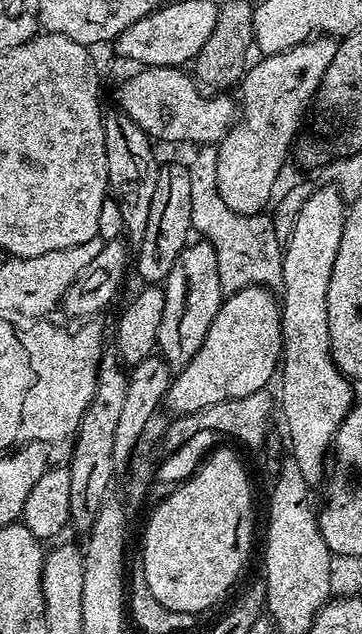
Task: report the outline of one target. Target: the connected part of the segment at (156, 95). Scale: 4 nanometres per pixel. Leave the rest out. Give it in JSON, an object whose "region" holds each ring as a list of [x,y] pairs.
{"region":[[[143,67],[135,76],[130,76],[118,88],[118,104],[121,115],[132,118],[140,130],[149,134],[151,141],[167,140],[168,142],[184,142],[190,140],[196,145],[217,145],[230,133],[236,119],[236,104],[226,94],[210,94],[200,87],[198,81],[189,71],[181,67],[158,68]]]}

